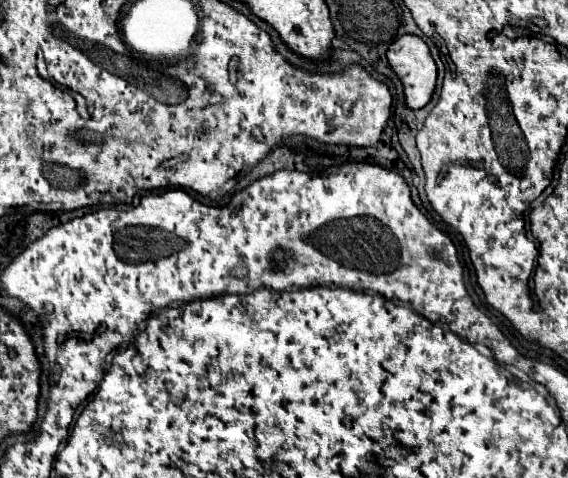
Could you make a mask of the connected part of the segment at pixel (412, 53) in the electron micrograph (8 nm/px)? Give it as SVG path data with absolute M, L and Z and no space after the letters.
M412 34L400 36L390 44L386 58L402 82L406 106L410 110L424 108L436 86L436 64L424 40Z

